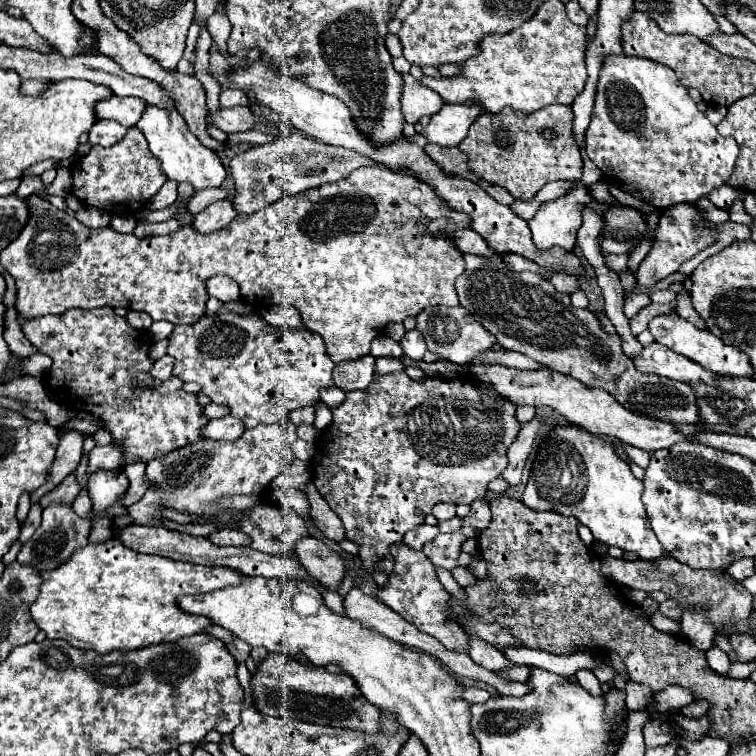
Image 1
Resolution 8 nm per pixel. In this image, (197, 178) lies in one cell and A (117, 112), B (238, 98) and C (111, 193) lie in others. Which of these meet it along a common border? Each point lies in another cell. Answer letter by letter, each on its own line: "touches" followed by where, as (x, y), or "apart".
A: touches (140, 116)
B: apart
C: touches (151, 152)

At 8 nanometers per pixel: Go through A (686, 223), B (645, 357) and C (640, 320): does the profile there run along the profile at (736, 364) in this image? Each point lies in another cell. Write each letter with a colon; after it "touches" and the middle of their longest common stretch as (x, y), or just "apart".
A: apart
B: touches (687, 358)
C: touches (655, 316)

